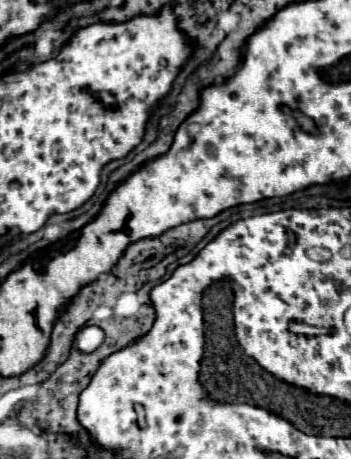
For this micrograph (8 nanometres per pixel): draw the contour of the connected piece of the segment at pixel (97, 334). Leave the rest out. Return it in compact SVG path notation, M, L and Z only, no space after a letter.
M95 325L82 327L76 334L77 348L82 353L92 353L102 345L104 338L104 331L100 327Z

